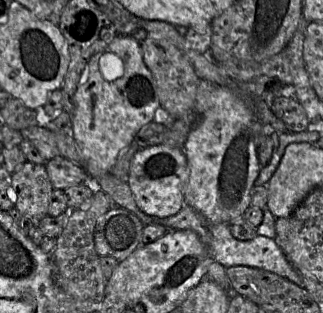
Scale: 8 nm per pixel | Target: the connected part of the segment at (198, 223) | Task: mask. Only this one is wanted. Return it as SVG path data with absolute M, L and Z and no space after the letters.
M185 201L183 207L177 214L164 218L152 216L151 223L161 224L166 227L167 230L194 231L208 248L212 259L215 262L220 263L225 268L232 266L256 267L275 273L300 287L304 287L300 273L291 264L275 240L261 235L257 235L255 238L248 241L238 240L233 237L229 231L227 223L210 222L193 208L185 204Z

